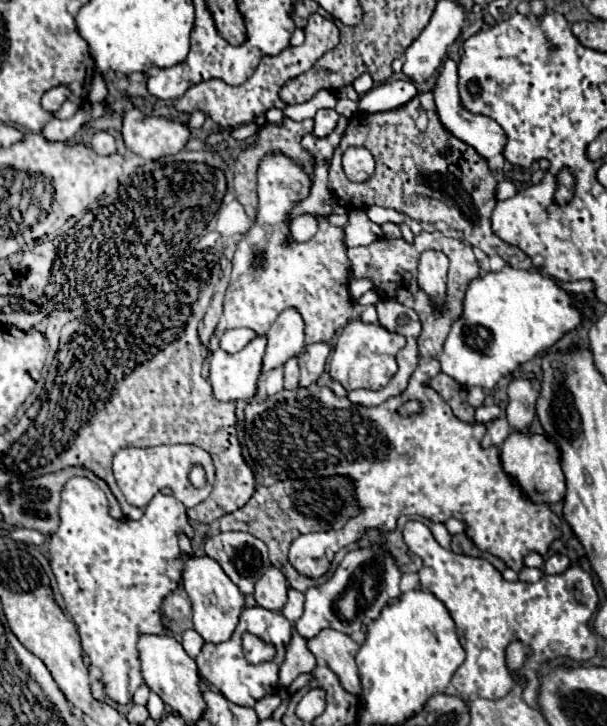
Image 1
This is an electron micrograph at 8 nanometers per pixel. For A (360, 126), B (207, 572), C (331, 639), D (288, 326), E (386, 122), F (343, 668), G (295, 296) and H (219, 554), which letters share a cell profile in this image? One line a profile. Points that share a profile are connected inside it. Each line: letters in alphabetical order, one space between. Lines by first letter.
A E
B
C F
D
G
H

